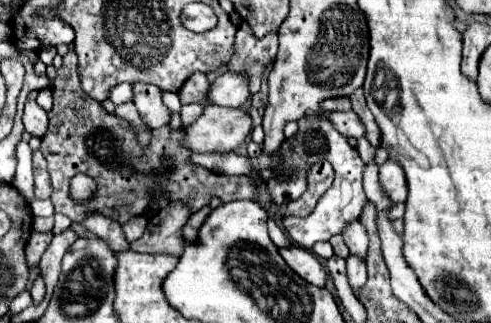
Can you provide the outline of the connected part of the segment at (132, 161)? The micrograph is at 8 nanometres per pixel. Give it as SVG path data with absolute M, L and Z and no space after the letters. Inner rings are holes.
M69 51L63 57L63 67L57 71L53 89L53 109L49 111L49 127L41 141L41 153L47 159L47 169L51 175L55 213L67 215L71 221L79 223L83 213L99 211L119 223L141 215L151 201L167 197L169 203L183 201L191 211L201 209L209 203L213 195L221 201L233 199L257 199L259 183L255 177L231 177L221 175L211 169L191 163L191 151L183 147L183 129L159 127L151 131L149 145L141 147L135 129L129 121L111 115L105 107L85 95L77 75L77 55ZM171 163L171 165L161 165ZM77 173L89 175L97 183L97 191L91 199L77 203L69 195L69 183Z

